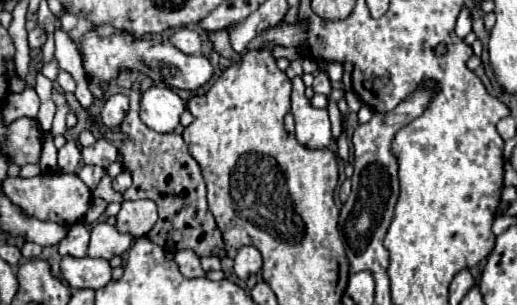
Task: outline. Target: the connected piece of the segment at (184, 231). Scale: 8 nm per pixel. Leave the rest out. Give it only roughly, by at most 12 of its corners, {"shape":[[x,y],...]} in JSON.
{"shape":[[139,82],[119,146],[133,186],[159,220],[163,250],[211,256],[221,232],[207,208],[199,164],[179,134],[139,118]]}

